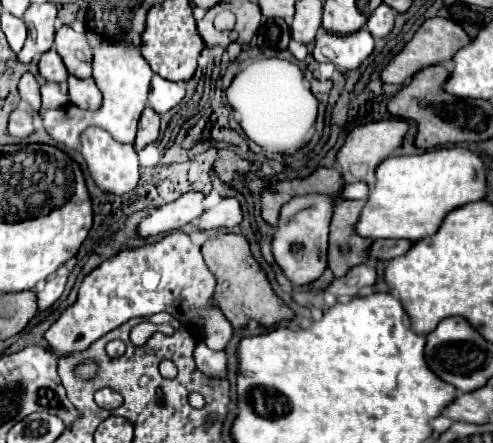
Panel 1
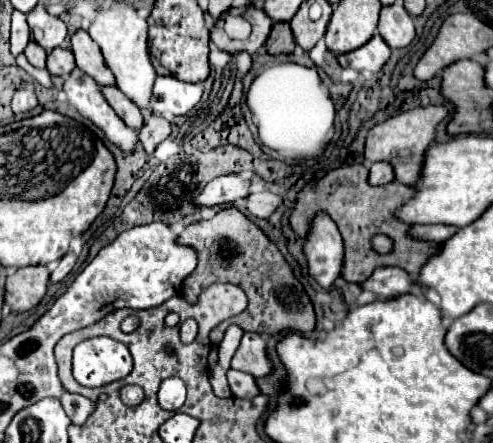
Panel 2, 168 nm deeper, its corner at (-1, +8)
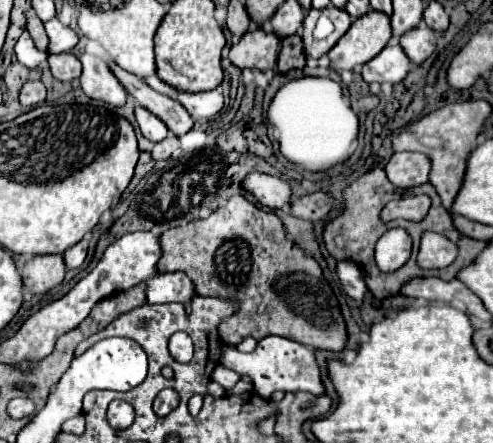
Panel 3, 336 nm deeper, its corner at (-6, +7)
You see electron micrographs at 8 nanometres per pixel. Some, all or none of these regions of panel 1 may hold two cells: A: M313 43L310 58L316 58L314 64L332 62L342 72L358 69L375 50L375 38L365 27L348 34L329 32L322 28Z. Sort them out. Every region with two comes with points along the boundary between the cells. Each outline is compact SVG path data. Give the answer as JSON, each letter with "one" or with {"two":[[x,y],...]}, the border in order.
{"A":"one"}

